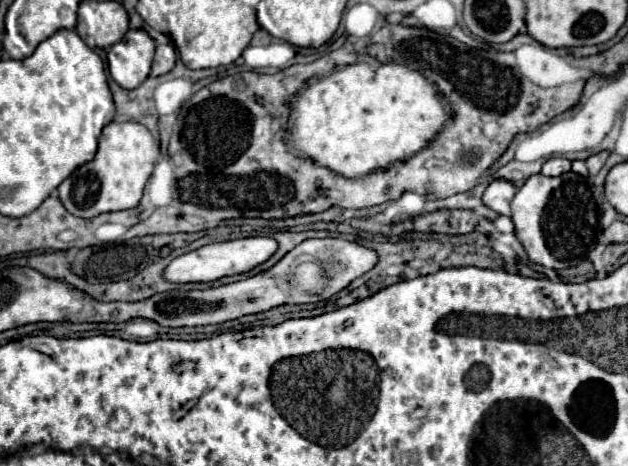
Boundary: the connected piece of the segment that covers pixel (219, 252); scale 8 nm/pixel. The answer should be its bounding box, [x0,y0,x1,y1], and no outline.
[163,237,277,283]

